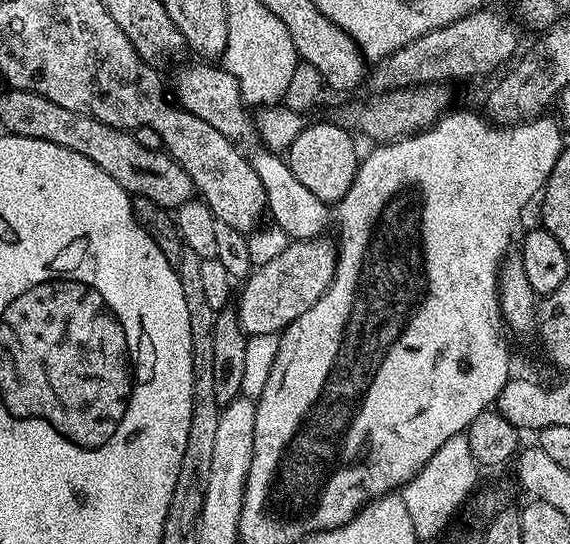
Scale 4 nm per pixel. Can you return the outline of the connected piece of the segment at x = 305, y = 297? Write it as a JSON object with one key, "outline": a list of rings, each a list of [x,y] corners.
{"outline":[[[316,237],[288,242],[285,253],[254,268],[242,284],[243,292],[237,295],[237,314],[244,333],[249,337],[279,335],[289,324],[297,321],[305,309],[313,309],[333,281],[336,258],[336,244],[332,240],[330,243],[327,237]]]}

